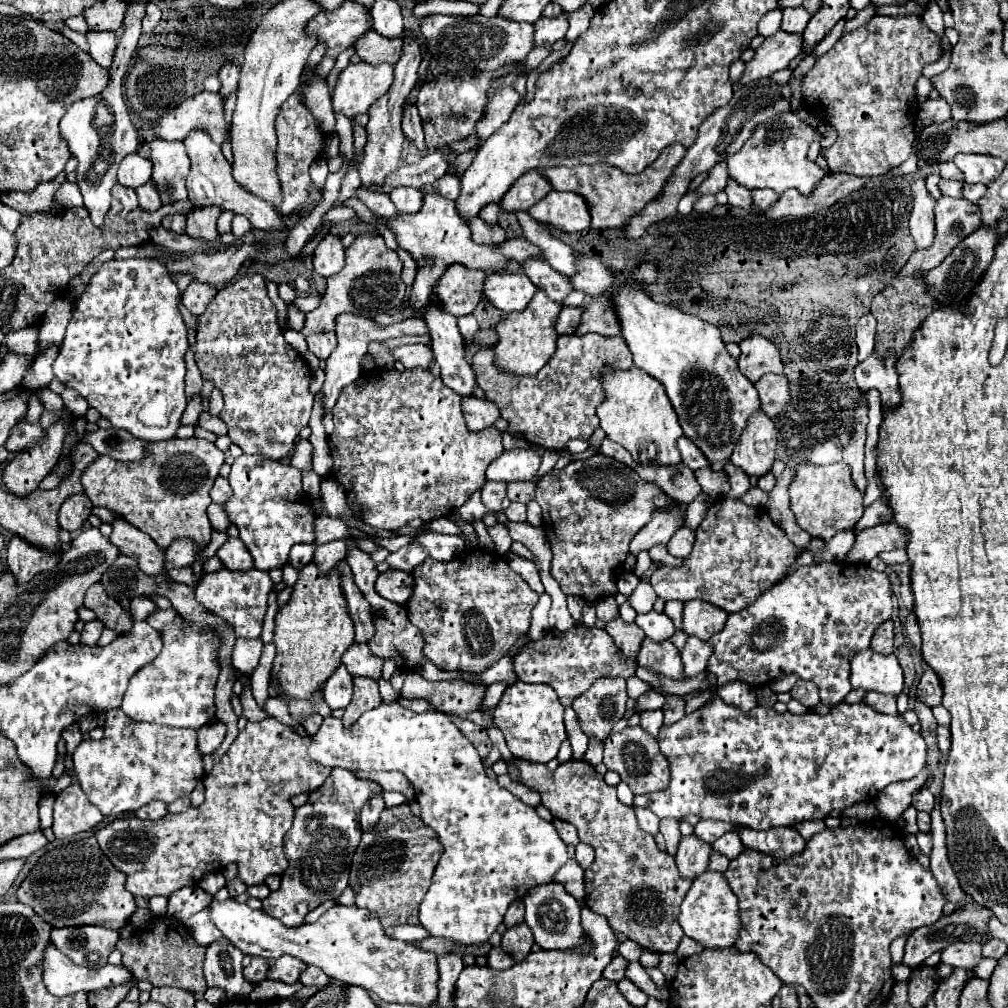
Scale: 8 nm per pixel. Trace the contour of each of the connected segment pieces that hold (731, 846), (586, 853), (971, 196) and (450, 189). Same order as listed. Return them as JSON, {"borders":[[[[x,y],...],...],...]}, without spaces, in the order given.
{"borders":[[[[736,830],[722,834],[722,836],[712,844],[712,848],[714,848],[714,852],[724,854],[724,856],[728,856],[728,858],[736,858],[736,856],[744,850],[742,842],[738,840],[738,832],[736,832]]],[[[580,842],[580,844],[576,846],[576,860],[578,860],[578,864],[580,864],[582,868],[588,868],[588,866],[592,864],[592,860],[594,860],[594,850],[592,850],[592,846]]],[[[964,182],[962,198],[970,200],[970,202],[978,202],[978,198],[982,198],[984,194],[986,194],[986,186],[984,184],[968,184],[968,182]]],[[[446,174],[446,176],[440,178],[438,182],[432,182],[430,186],[422,188],[422,192],[424,192],[424,194],[436,192],[436,194],[442,194],[442,196],[446,196],[446,198],[450,198],[450,200],[456,200],[456,198],[458,198],[458,192],[460,192],[460,180],[454,178],[454,176],[450,176],[450,174]]]]}

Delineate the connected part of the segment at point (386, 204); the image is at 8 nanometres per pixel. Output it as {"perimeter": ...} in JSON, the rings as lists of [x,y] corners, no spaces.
{"perimeter":[[[356,188],[356,198],[360,198],[378,216],[392,218],[392,216],[398,214],[398,210],[390,202],[388,194],[378,194],[378,192],[370,192],[370,190],[364,190],[364,188]]]}

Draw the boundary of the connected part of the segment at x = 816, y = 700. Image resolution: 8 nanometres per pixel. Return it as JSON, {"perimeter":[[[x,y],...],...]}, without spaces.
{"perimeter":[[[798,680],[794,684],[794,688],[790,690],[790,696],[794,700],[798,700],[800,704],[804,704],[806,708],[812,708],[816,704],[820,704],[820,696],[818,696],[818,688],[812,682],[806,680]]]}

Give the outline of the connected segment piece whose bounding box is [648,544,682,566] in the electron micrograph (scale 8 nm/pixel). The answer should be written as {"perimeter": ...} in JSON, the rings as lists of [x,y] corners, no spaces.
{"perimeter":[[[656,544],[656,546],[652,546],[648,552],[650,552],[650,558],[652,558],[652,560],[656,560],[656,562],[660,562],[660,564],[664,564],[664,566],[680,566],[680,564],[682,564],[680,558],[674,558],[674,556],[668,554],[668,550],[666,550],[664,544]]]}

